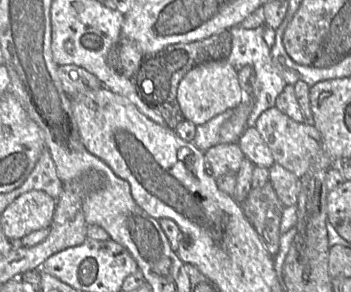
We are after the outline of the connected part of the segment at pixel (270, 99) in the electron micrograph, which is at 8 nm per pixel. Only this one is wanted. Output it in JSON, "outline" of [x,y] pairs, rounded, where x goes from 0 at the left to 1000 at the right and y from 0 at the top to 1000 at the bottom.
{"outline":[[[741,86],[721,99],[701,99],[684,89],[664,89],[652,99],[658,116],[658,175],[644,209],[675,247],[698,223],[712,223],[726,247],[726,277],[709,322],[718,339],[718,373],[704,408],[704,435],[724,432],[732,404],[749,380],[781,366],[789,329],[815,291],[783,233],[769,195],[769,164],[746,127],[752,96],[752,86]]]}

